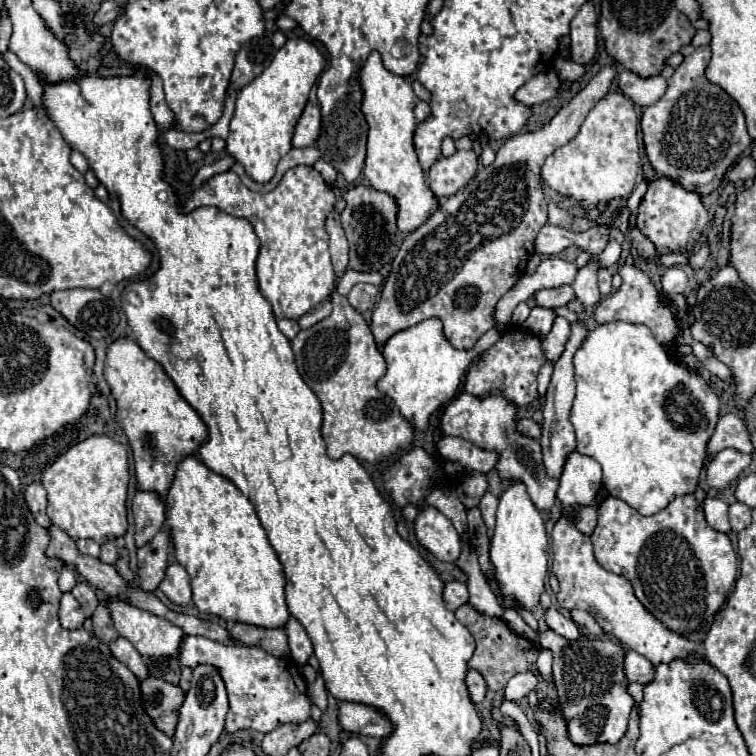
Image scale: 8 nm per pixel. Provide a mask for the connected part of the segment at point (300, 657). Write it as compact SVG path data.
M289 617L287 625L285 625L285 631L287 631L287 637L289 637L291 657L299 665L305 665L309 661L309 655L313 653L313 645L311 645L311 639L309 639L307 631L303 629L303 625L295 617Z

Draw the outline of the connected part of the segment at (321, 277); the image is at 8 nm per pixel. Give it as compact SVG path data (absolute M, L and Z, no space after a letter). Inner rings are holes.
M297 165L283 175L273 191L255 193L247 189L241 179L229 169L207 179L185 201L183 209L193 211L201 205L219 207L225 213L233 213L251 221L261 241L257 285L263 297L271 303L277 319L299 319L331 295L331 289L335 285L335 271L329 255L325 217L333 211L335 193L323 181L319 171L307 165Z

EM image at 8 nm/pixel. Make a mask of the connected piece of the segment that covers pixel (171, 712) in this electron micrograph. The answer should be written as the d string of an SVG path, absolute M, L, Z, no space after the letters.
M147 677L141 683L141 695L143 695L143 707L147 715L155 721L157 729L161 729L167 737L173 737L179 721L179 709L185 699L183 689L163 679Z

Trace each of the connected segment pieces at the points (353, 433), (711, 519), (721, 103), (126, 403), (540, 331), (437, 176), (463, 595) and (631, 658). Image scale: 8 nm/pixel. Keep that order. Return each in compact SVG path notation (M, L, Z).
M335 293L333 313L309 329L301 329L291 345L303 381L317 391L315 395L323 405L321 433L331 459L351 453L359 461L377 463L411 445L413 425L377 389L377 381L385 375L385 359L375 345L369 323L349 305L347 297Z
M707 497L703 501L703 511L707 517L707 523L715 529L715 531L723 531L727 533L729 527L729 511L727 511L727 503L721 499L711 499Z
M697 47L695 53L685 57L675 69L665 95L655 105L645 107L641 115L643 143L655 173L697 195L713 193L721 185L725 173L753 141L747 133L745 115L737 101L705 77L709 61L711 47Z
M125 333L121 339L115 339L107 347L107 359L105 359L105 379L111 387L111 395L117 403L117 421L123 427L129 445L133 449L133 459L135 459L135 475L137 475L137 485L143 491L155 491L161 497L167 495L167 489L171 487L177 463L187 457L195 455L199 445L207 439L207 427L197 415L197 411L183 399L171 377L165 373L165 369L151 357L145 355L145 351Z
M535 307L531 311L531 315L523 321L521 327L527 329L527 331L531 331L531 333L535 333L537 337L545 337L549 333L549 329L553 327L555 317L557 315L553 310Z
M457 151L451 157L441 157L429 171L429 189L447 199L467 185L477 173L477 155L473 151Z
M449 581L449 583L445 583L443 601L445 601L445 607L447 607L449 611L455 611L457 607L461 607L463 603L469 601L467 585L461 583L461 581Z
M631 649L625 653L623 665L625 665L625 677L627 677L627 681L649 683L653 679L653 665L643 655L639 655L639 653L631 651Z

